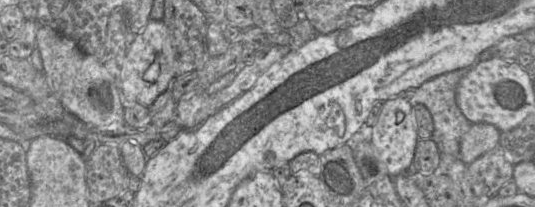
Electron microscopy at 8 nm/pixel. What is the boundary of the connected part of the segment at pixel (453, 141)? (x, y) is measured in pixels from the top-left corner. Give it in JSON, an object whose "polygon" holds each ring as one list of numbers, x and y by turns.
{"polygon":[[457,69,438,75,406,94,411,104,422,104,427,108,434,127,432,140,436,143,441,155,448,154,452,159,459,158,461,137,472,124,465,118,456,103,456,87,466,71,467,69]]}

